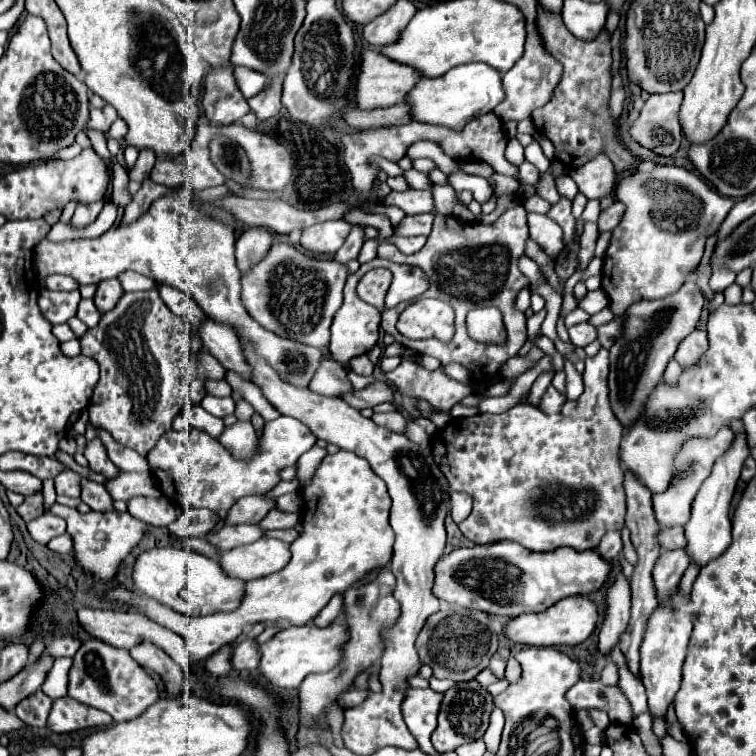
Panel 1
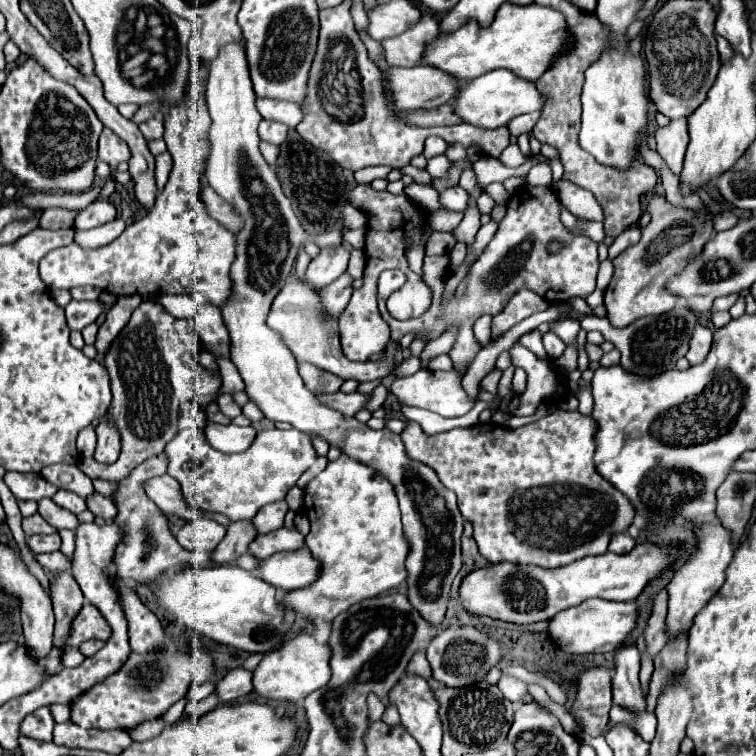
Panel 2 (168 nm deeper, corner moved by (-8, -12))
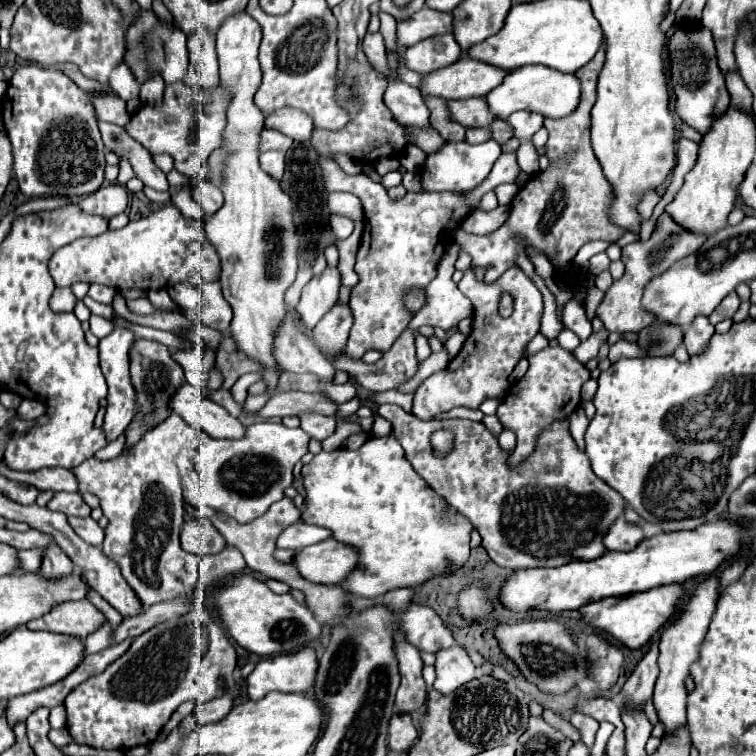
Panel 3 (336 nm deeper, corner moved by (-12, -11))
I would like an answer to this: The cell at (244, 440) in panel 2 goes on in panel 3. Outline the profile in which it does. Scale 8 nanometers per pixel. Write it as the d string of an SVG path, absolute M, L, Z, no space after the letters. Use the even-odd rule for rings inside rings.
M184 383L172 397L170 407L192 427L216 439L242 439L246 427L228 415L220 405L204 397L196 387Z

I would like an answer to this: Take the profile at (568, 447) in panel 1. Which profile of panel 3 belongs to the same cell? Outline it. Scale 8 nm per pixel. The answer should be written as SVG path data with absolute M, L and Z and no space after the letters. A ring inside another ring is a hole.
M380 405L376 413L392 423L392 435L404 447L406 459L414 471L478 529L482 535L482 547L496 565L510 571L528 567L560 567L576 559L590 561L606 553L604 535L608 533L608 527L624 515L626 503L622 495L618 495L612 487L594 475L586 451L576 447L566 421L552 423L550 427L542 429L532 455L528 455L516 467L510 467L508 457L512 451L504 451L498 445L498 439L484 427L484 423L466 419L422 421L398 405ZM440 429L454 433L452 449L444 455L438 455L430 443L432 433Z

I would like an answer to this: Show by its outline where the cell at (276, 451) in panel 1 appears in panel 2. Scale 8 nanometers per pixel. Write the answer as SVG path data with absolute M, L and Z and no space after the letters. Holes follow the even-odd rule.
M180 430L168 444L166 456L170 460L168 474L182 486L182 494L194 508L216 512L230 518L230 522L252 520L256 512L272 502L284 500L286 492L298 482L304 470L316 462L316 452L310 438L292 430L262 430L256 434L252 448L240 454L224 454L212 448L204 430Z

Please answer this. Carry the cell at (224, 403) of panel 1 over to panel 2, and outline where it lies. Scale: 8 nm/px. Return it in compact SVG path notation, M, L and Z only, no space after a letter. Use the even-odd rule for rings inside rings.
M221 394L217 399L221 412L231 419L239 416L242 413L241 407L239 407L231 394Z

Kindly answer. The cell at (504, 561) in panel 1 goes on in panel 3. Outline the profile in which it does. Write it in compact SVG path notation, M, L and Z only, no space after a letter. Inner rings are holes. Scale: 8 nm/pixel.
M732 521L704 523L692 531L658 533L644 539L634 551L612 553L592 561L572 561L554 569L518 569L500 587L498 601L514 611L524 613L532 609L540 611L568 611L586 603L600 601L604 597L622 597L638 591L648 591L658 585L682 583L698 575L714 573L724 559L738 555L742 549L742 527Z

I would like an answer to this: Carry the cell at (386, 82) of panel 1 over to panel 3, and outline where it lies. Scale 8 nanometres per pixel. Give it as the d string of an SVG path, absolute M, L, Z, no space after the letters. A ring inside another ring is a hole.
M458 59L456 63L422 75L420 93L440 97L444 101L484 97L504 79L506 71L476 59Z

